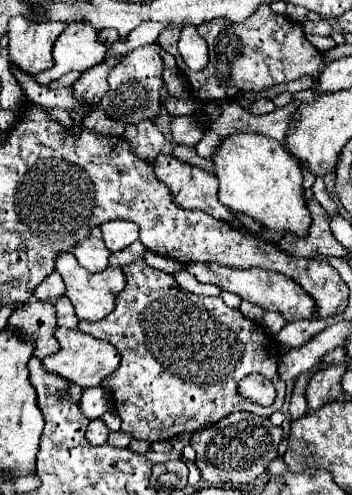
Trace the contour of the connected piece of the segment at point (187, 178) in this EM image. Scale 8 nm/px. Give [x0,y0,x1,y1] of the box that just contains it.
[155,153,235,223]

